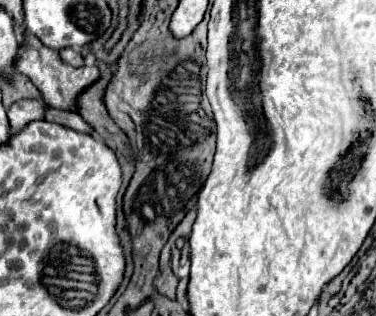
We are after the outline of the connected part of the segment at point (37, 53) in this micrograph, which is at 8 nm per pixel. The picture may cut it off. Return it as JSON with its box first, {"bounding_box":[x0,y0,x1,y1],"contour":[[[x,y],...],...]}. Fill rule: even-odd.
{"bounding_box":[16,33,100,111],"contour":[[[26,33],[24,35],[24,43],[22,43],[22,53],[16,61],[16,71],[24,73],[32,79],[32,83],[40,89],[40,93],[44,95],[44,99],[48,101],[48,105],[52,105],[54,109],[68,109],[68,111],[78,111],[76,109],[76,97],[88,89],[88,85],[94,85],[94,81],[100,79],[100,71],[98,67],[72,67],[66,65],[56,49],[46,47],[36,35]]]}

